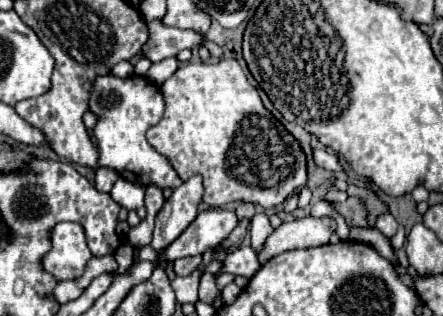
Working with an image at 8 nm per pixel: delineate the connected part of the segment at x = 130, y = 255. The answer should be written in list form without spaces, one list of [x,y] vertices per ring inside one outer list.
[[[128,242],[122,244],[116,250],[116,262],[118,262],[118,272],[116,274],[122,274],[122,272],[126,272],[132,266],[132,262],[134,262],[134,250],[132,250],[132,246]]]

